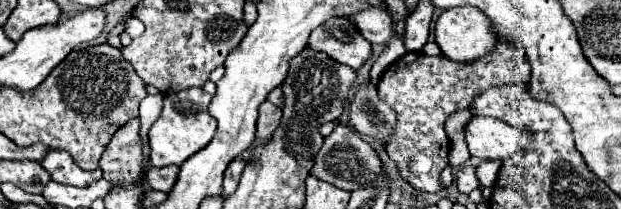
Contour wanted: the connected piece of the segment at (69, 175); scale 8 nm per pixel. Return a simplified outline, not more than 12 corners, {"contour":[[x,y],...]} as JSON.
{"contour":[[66,151],[42,161],[54,181],[86,187],[102,169],[82,171]]}

